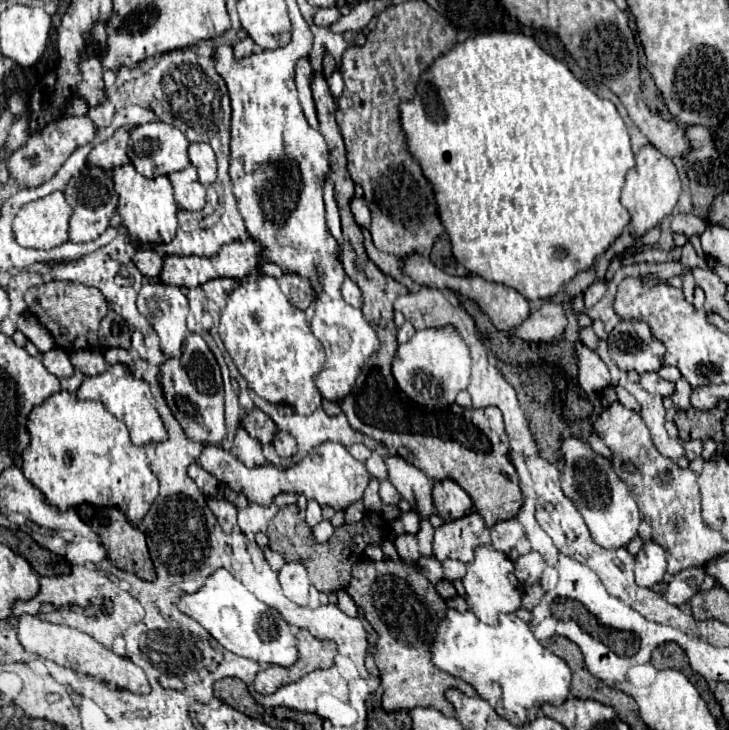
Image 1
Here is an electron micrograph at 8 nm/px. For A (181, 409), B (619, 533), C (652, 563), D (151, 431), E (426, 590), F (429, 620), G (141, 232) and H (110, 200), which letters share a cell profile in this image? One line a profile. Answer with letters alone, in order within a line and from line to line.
A
B
C
D
E F
G
H

